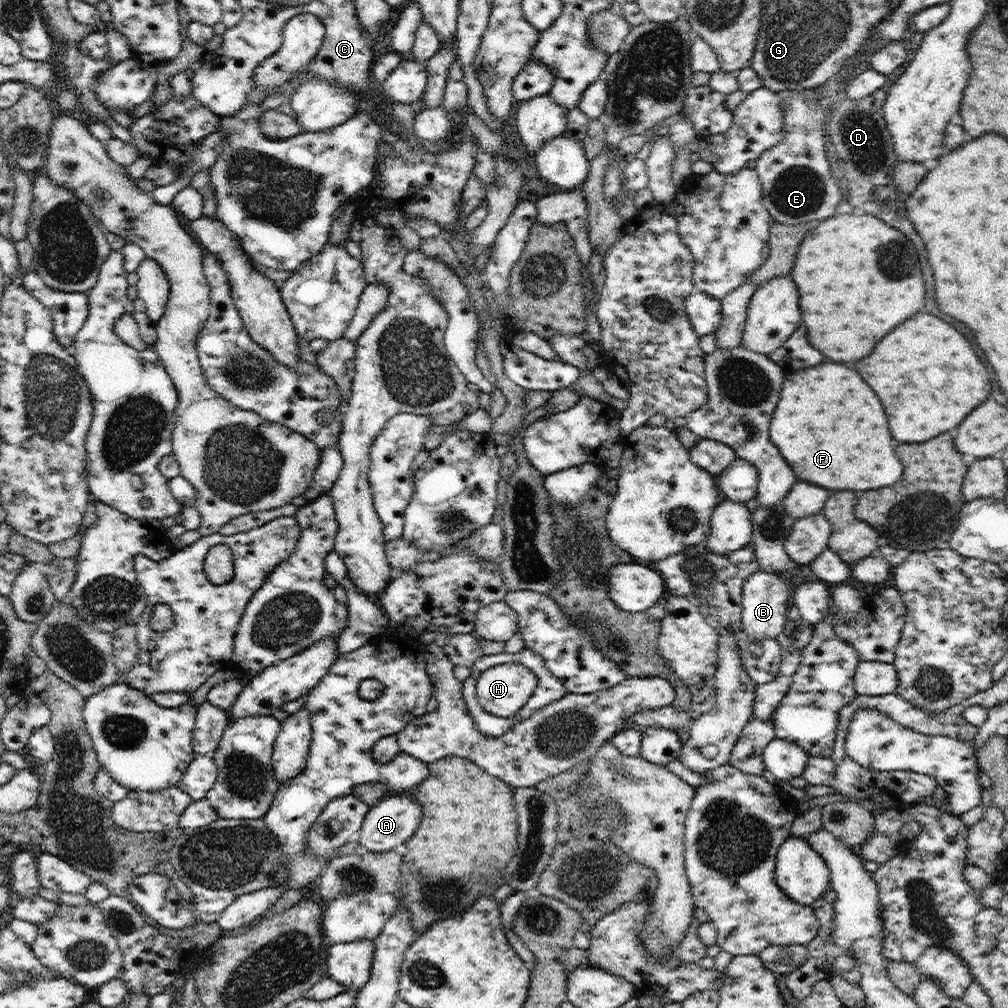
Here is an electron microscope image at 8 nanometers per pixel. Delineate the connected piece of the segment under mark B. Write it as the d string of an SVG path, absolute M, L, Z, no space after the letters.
M758 569L744 581L742 590L743 632L758 642L777 638L783 632L786 618L788 618L788 602L792 596L792 577L779 576L778 573Z

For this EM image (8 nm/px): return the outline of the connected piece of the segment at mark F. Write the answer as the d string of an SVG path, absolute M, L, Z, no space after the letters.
M824 362L788 374L770 438L798 478L834 490L874 490L902 478L902 464L890 444L892 432L874 390L856 370Z

